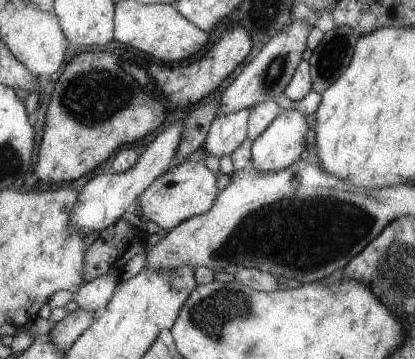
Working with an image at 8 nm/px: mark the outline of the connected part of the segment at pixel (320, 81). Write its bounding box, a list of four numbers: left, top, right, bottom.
[307,27,358,94]

